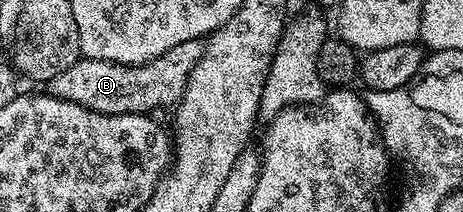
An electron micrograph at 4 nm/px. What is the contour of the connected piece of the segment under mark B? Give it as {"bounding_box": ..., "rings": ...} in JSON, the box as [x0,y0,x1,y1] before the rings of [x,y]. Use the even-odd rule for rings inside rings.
{"bounding_box":[50,39,205,115],"rings":[[[190,39],[190,43],[178,43],[178,47],[170,47],[166,55],[158,55],[156,59],[150,59],[141,65],[123,65],[122,63],[110,63],[81,56],[74,63],[74,67],[66,67],[62,75],[58,75],[50,82],[51,96],[61,97],[70,103],[78,103],[90,111],[98,111],[106,115],[126,115],[127,113],[151,114],[156,108],[175,107],[180,104],[182,95],[186,91],[186,83],[190,71],[202,59],[205,42],[201,39]]]}

